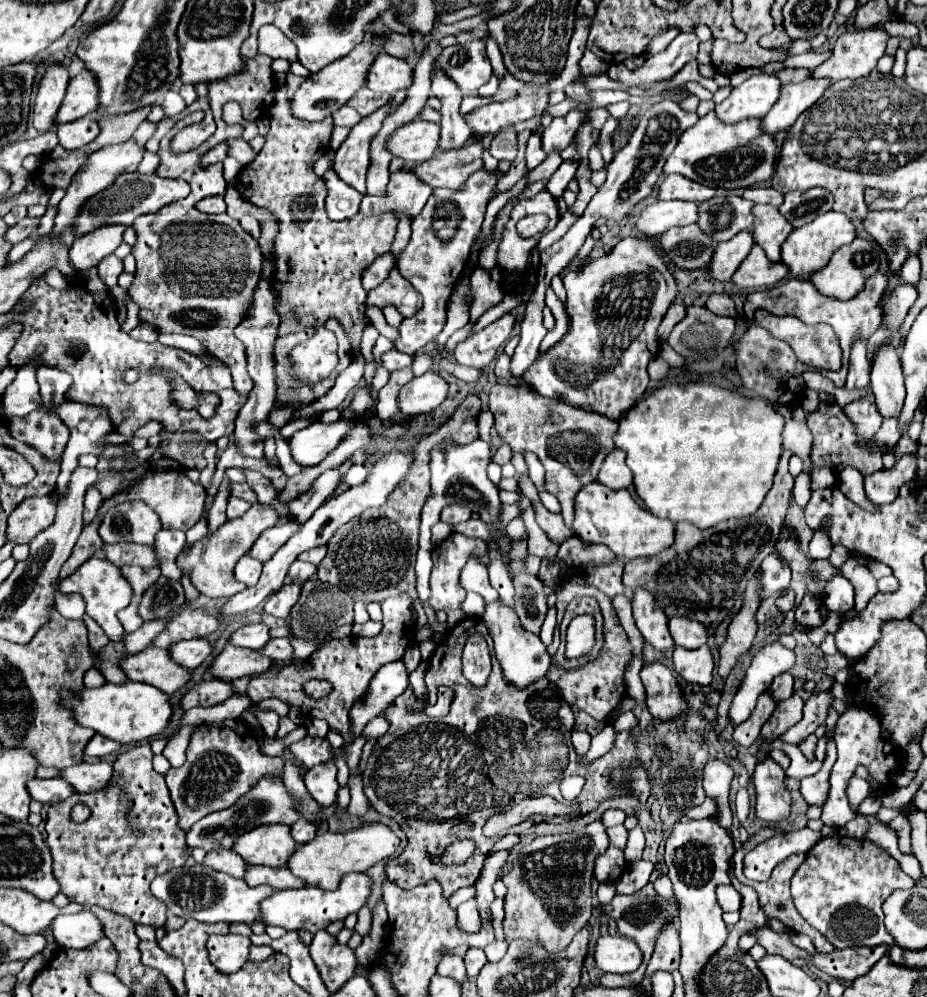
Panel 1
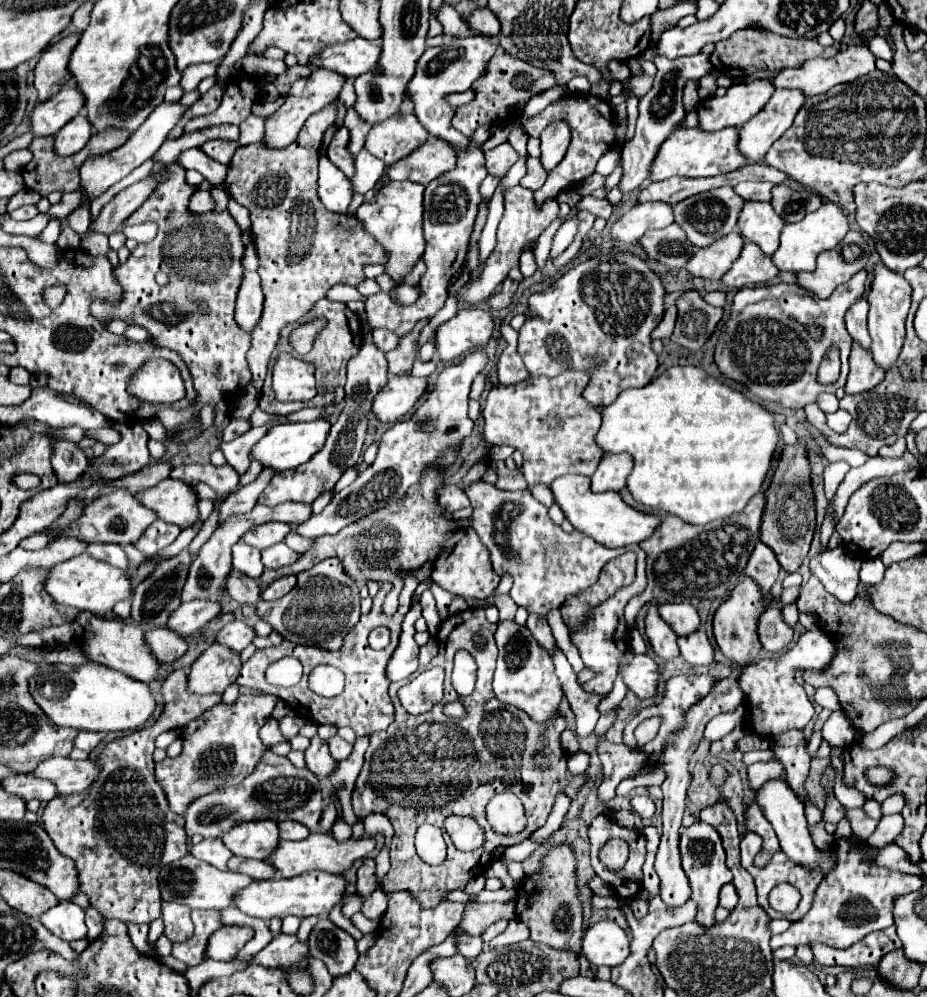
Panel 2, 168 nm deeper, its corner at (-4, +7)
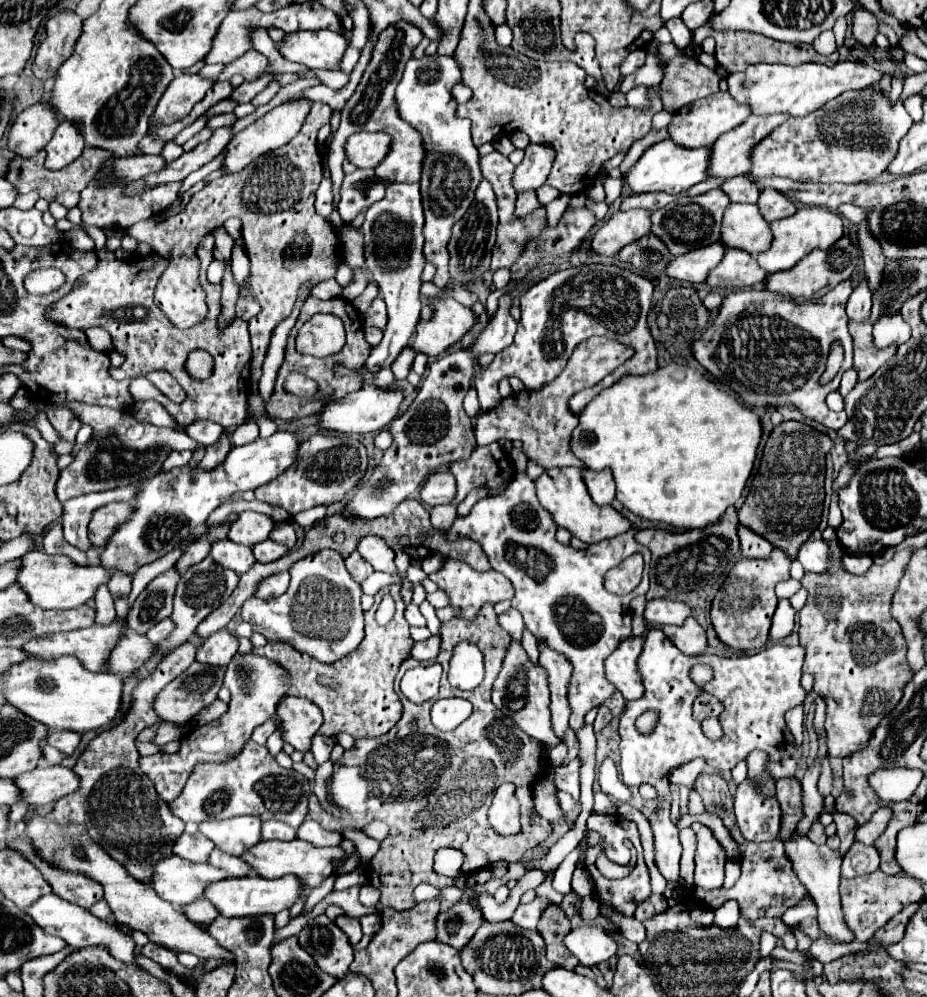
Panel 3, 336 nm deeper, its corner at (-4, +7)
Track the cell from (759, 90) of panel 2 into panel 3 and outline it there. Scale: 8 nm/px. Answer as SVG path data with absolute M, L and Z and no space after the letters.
M719 91L711 97L699 99L691 105L685 105L679 111L675 111L673 117L671 117L671 123L667 125L667 131L669 131L669 139L675 141L675 145L681 145L681 147L687 147L687 149L711 147L719 135L735 129L749 115L751 115L751 109L747 105L739 105L739 103L735 103L735 99L731 99L729 93Z

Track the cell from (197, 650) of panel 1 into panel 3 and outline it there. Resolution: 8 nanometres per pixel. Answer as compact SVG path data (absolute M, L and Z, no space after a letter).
M127 633L111 651L111 673L129 675L139 669L153 653L155 645L145 635Z

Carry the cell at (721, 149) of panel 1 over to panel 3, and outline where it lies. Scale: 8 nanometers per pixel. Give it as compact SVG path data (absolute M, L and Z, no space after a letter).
M671 139L659 141L651 145L641 159L627 171L625 183L631 187L633 193L649 193L649 191L663 191L663 193L681 193L693 187L699 181L707 179L709 167L709 151L701 149L683 149L675 145Z

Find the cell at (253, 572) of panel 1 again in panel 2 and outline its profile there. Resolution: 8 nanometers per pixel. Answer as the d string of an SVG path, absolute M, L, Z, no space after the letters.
M239 541L233 545L233 567L251 579L259 579L263 575L263 561L259 557L259 549Z

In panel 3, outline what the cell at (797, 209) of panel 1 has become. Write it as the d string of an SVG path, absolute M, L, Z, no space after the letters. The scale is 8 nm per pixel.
M771 187L761 189L757 207L763 213L763 219L767 223L777 221L777 219L783 219L783 217L789 217L789 215L793 215L797 211L797 207L795 207L793 201L789 201L787 197L783 197L779 191L775 191Z

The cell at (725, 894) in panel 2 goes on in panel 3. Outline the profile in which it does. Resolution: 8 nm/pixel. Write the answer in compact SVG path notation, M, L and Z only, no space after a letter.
M725 901L721 907L715 909L715 919L713 925L721 929L733 929L739 921L739 907L735 901Z

